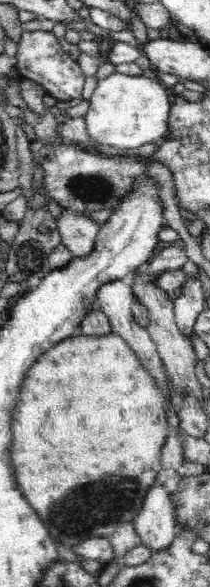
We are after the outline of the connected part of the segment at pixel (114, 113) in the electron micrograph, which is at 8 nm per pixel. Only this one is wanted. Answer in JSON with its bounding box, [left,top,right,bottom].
[86,72,172,151]

